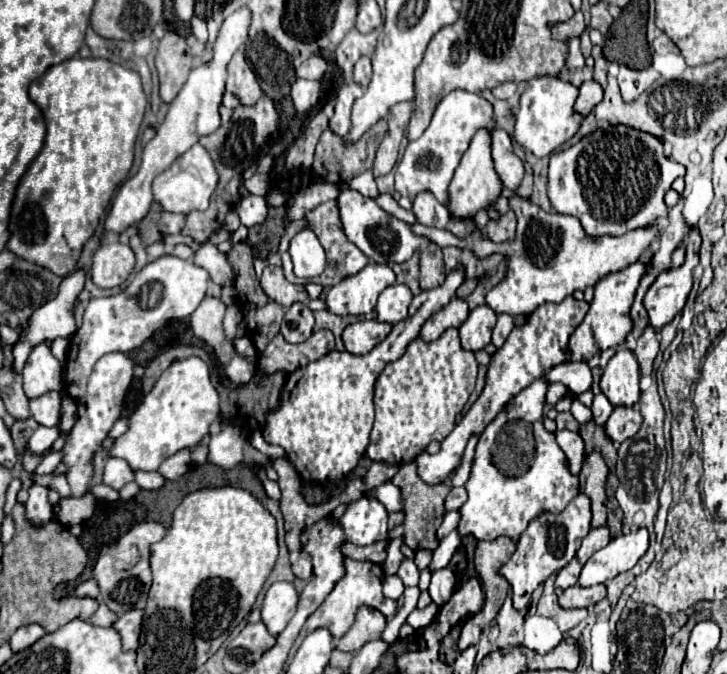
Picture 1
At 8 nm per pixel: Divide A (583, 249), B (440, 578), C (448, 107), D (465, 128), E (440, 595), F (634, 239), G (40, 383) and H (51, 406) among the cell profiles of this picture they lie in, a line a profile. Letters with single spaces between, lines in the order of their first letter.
A F
B E
C D
G
H

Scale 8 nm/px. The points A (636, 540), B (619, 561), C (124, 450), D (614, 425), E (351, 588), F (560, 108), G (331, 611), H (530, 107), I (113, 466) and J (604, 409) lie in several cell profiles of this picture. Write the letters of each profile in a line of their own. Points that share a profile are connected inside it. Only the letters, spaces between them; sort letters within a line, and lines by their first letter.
A B
C
D
E G
F H
I
J

